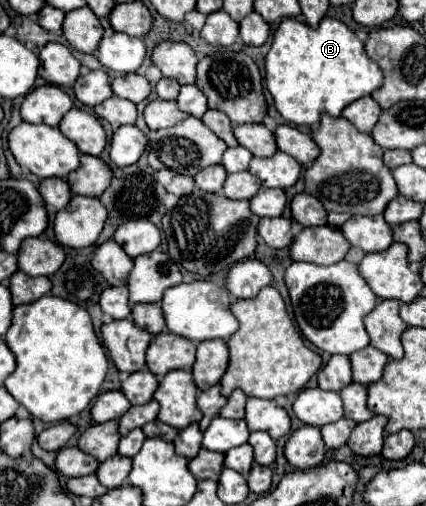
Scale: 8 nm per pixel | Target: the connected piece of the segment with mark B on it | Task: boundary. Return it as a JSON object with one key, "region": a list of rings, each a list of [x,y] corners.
{"region":[[[287,18],[283,20],[273,36],[273,46],[265,58],[267,70],[267,90],[273,94],[275,106],[285,120],[293,120],[293,124],[309,124],[301,120],[311,120],[317,124],[321,114],[327,112],[331,116],[341,116],[343,108],[361,96],[369,96],[383,84],[383,72],[375,60],[367,58],[363,42],[355,36],[355,32],[335,18],[323,18],[319,28],[309,28],[305,22]]]}

